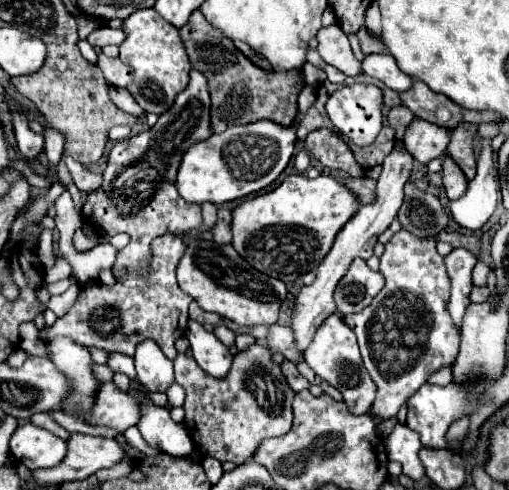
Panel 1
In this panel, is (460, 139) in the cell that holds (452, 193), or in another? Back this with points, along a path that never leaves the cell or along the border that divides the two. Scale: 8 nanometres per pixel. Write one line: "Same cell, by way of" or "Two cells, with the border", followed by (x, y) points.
Two cells, with the border (446, 154), (459, 165), (468, 182)

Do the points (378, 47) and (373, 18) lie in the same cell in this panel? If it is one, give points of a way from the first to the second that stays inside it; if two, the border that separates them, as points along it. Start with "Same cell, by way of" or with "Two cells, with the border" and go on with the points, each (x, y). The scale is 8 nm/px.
Two cells, with the border (364, 26), (365, 29), (367, 29), (367, 33), (369, 33), (371, 37), (382, 39)

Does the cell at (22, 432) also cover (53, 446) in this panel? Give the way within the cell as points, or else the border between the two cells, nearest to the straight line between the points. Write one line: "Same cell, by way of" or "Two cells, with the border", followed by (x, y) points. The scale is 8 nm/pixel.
Same cell, by way of (38, 446)

